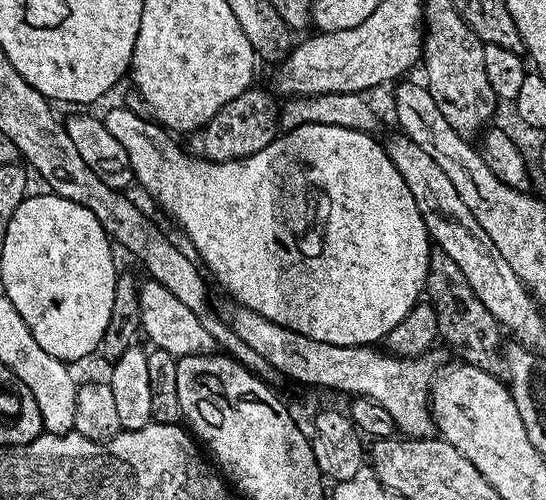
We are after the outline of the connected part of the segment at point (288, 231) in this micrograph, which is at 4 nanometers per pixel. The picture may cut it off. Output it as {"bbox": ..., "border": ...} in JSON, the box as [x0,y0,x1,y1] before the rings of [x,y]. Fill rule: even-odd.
{"bbox":[102,105,434,347],"border":[[[123,105],[112,107],[108,112],[102,115],[106,129],[110,129],[110,133],[119,143],[122,144],[122,149],[126,149],[126,157],[128,158],[128,166],[132,168],[132,178],[137,184],[141,183],[144,186],[144,191],[185,231],[186,234],[192,238],[191,250],[202,260],[204,258],[203,266],[209,267],[212,270],[212,275],[229,291],[230,294],[236,298],[235,302],[239,306],[250,309],[254,313],[262,313],[262,317],[266,317],[266,321],[274,321],[278,325],[282,325],[286,329],[294,329],[298,333],[302,333],[302,337],[314,337],[318,341],[322,341],[326,345],[342,345],[343,347],[367,347],[369,345],[379,344],[390,333],[390,329],[394,329],[398,325],[398,321],[402,321],[402,317],[409,315],[415,309],[417,303],[421,302],[422,296],[426,291],[426,284],[428,282],[428,262],[430,261],[430,253],[434,249],[434,244],[428,236],[426,223],[422,219],[422,215],[418,211],[415,204],[414,196],[410,193],[409,186],[403,180],[398,169],[394,169],[394,161],[390,161],[390,157],[385,153],[386,147],[383,142],[376,143],[376,135],[367,131],[355,131],[354,129],[342,129],[342,125],[302,125],[296,127],[292,131],[283,132],[270,145],[266,145],[266,149],[262,149],[258,153],[254,153],[245,159],[235,159],[234,161],[226,161],[225,163],[211,163],[209,159],[201,157],[199,154],[187,155],[180,147],[172,147],[172,143],[166,136],[165,128],[161,127],[159,123],[153,121],[151,118],[145,117],[143,114],[137,114]]]}

